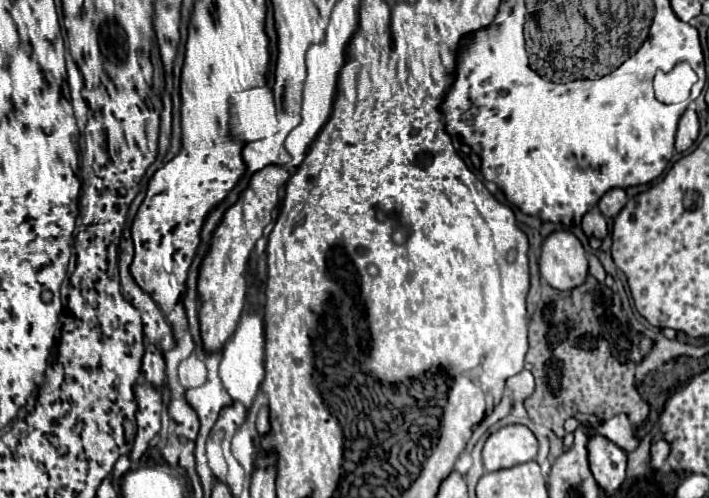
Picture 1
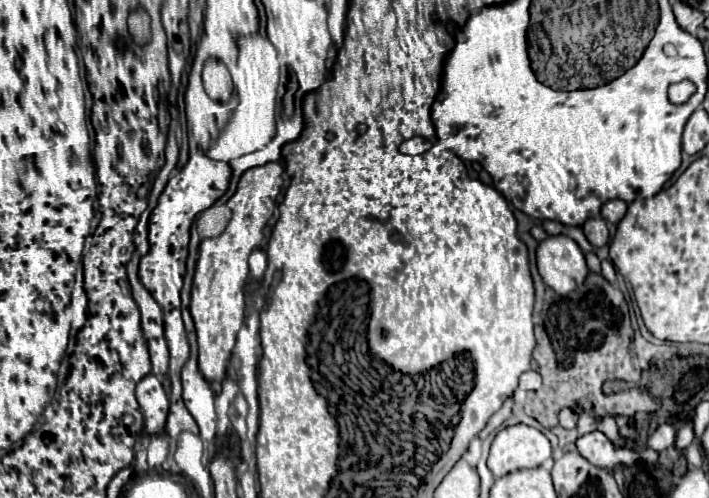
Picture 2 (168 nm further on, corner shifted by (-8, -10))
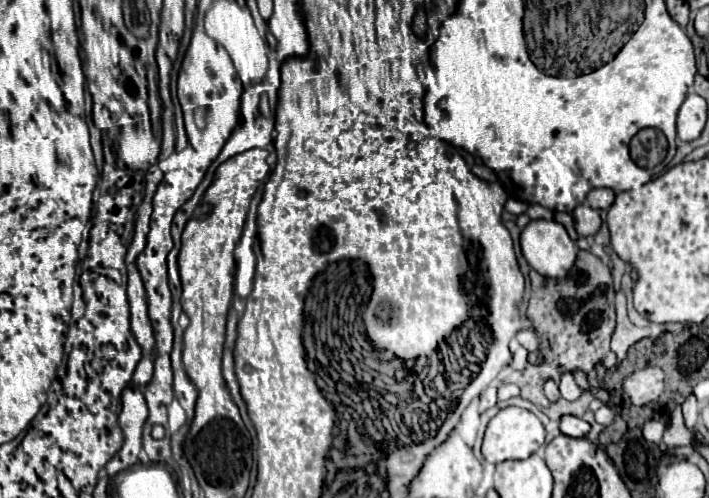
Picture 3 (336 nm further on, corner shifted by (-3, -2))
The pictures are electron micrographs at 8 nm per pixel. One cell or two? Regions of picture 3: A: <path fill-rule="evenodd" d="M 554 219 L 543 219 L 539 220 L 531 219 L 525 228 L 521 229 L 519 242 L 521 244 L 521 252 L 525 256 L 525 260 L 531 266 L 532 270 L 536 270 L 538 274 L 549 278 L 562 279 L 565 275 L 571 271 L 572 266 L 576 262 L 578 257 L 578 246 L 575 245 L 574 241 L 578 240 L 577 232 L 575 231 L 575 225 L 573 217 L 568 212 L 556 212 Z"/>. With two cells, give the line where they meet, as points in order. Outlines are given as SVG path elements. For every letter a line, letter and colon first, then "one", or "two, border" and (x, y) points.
A: two, border (553, 219), (560, 223), (573, 241)

